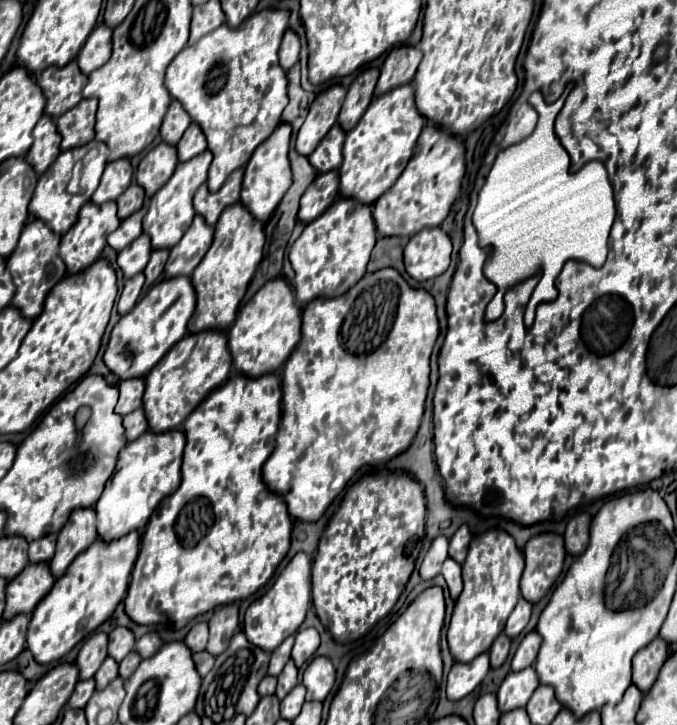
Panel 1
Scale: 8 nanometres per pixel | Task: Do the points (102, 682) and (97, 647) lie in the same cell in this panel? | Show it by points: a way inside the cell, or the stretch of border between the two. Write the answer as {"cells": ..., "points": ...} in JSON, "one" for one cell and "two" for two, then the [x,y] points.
{"cells":"two","points":[[94,678],[95,673],[97,673],[99,667],[103,664],[103,661],[108,656]]}

